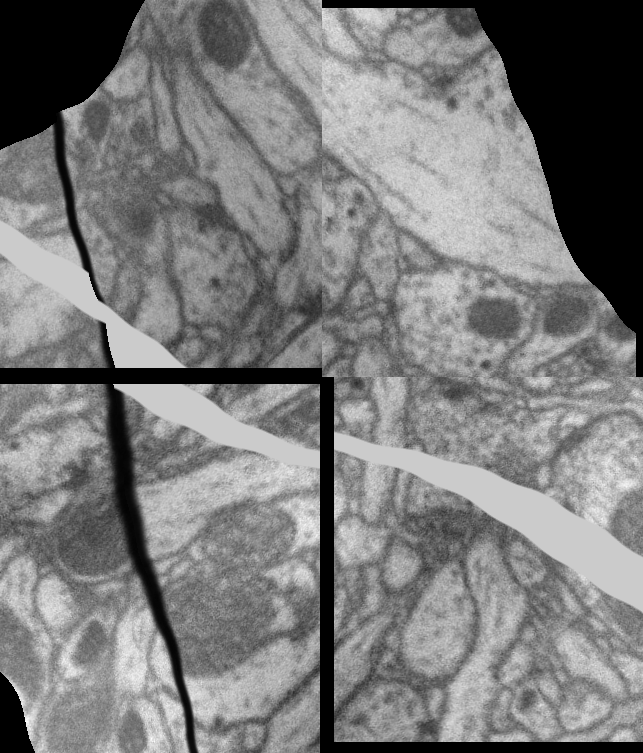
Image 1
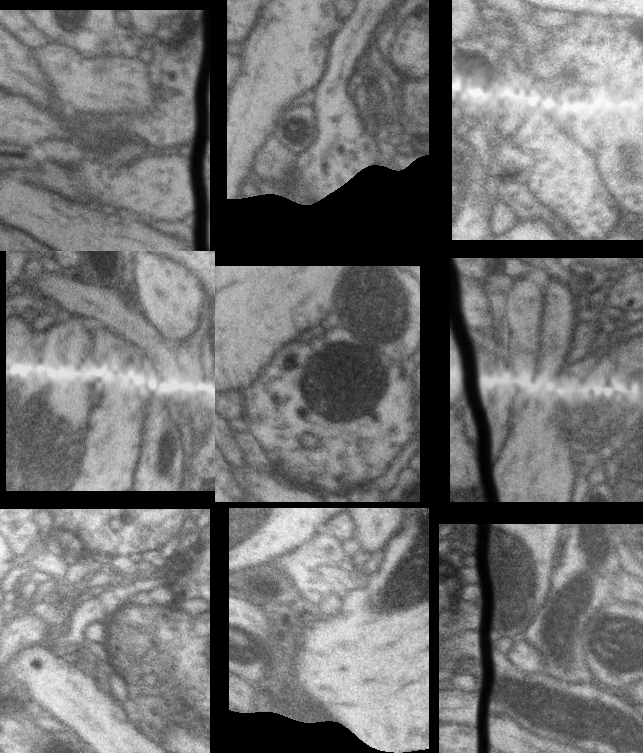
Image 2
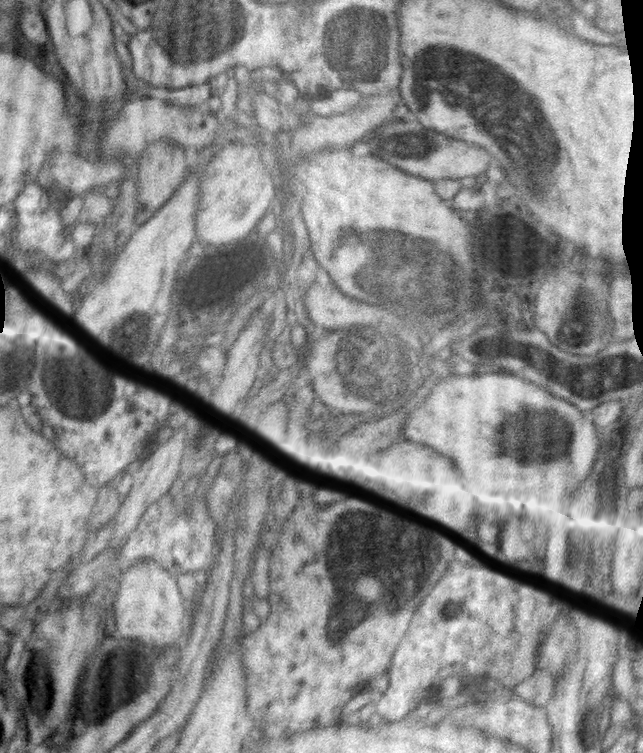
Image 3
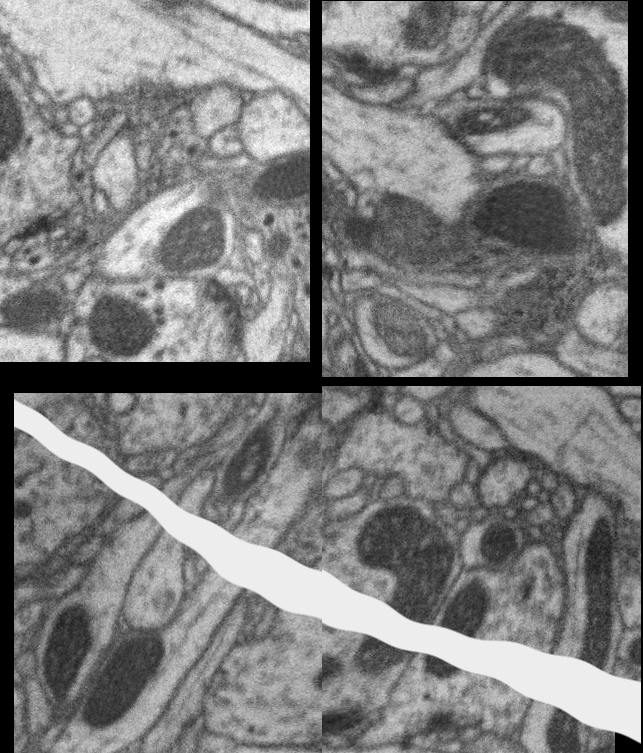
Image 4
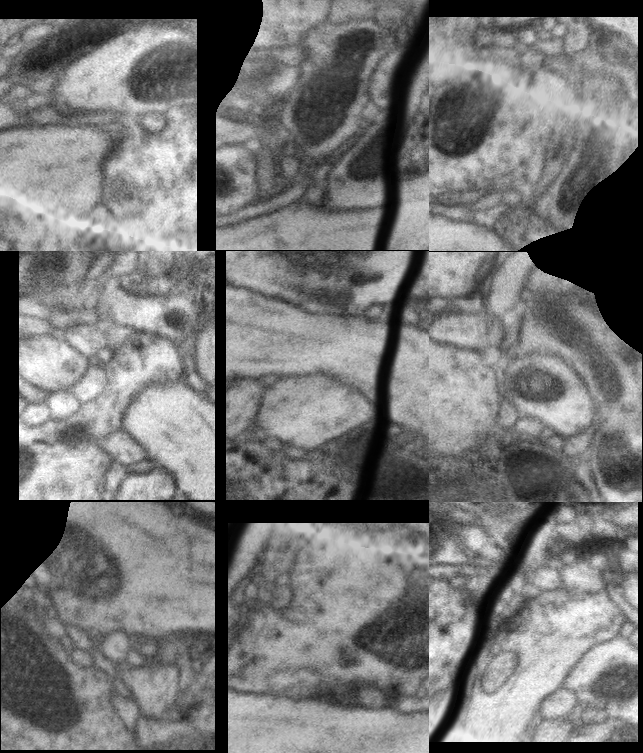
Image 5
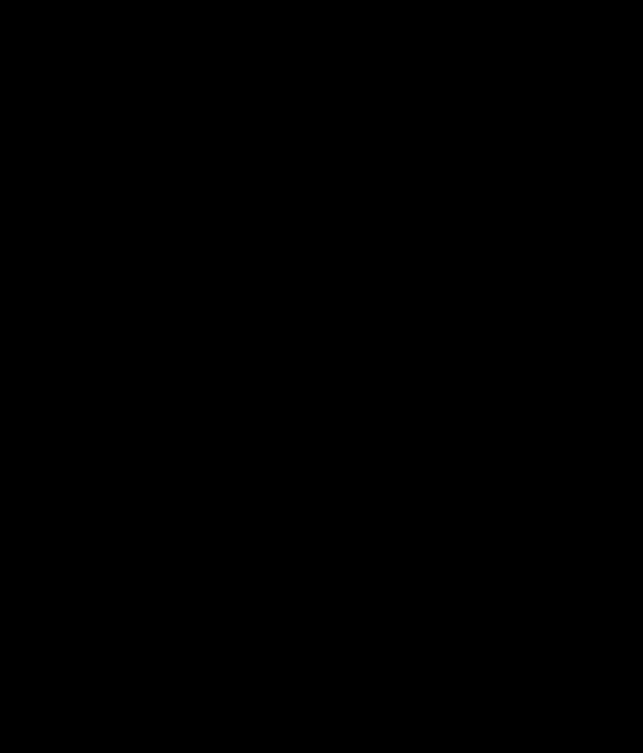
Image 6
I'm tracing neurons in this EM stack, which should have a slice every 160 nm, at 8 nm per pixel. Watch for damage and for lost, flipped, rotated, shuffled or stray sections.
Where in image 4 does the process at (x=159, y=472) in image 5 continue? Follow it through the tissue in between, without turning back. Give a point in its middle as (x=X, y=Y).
(x=500, y=481)

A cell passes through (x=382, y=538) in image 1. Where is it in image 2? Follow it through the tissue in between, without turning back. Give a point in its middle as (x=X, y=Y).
(x=73, y=340)

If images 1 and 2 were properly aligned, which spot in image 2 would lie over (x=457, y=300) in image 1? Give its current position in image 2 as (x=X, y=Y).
(x=303, y=397)

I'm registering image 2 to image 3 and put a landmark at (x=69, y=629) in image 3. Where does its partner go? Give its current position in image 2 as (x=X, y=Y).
(x=165, y=107)

